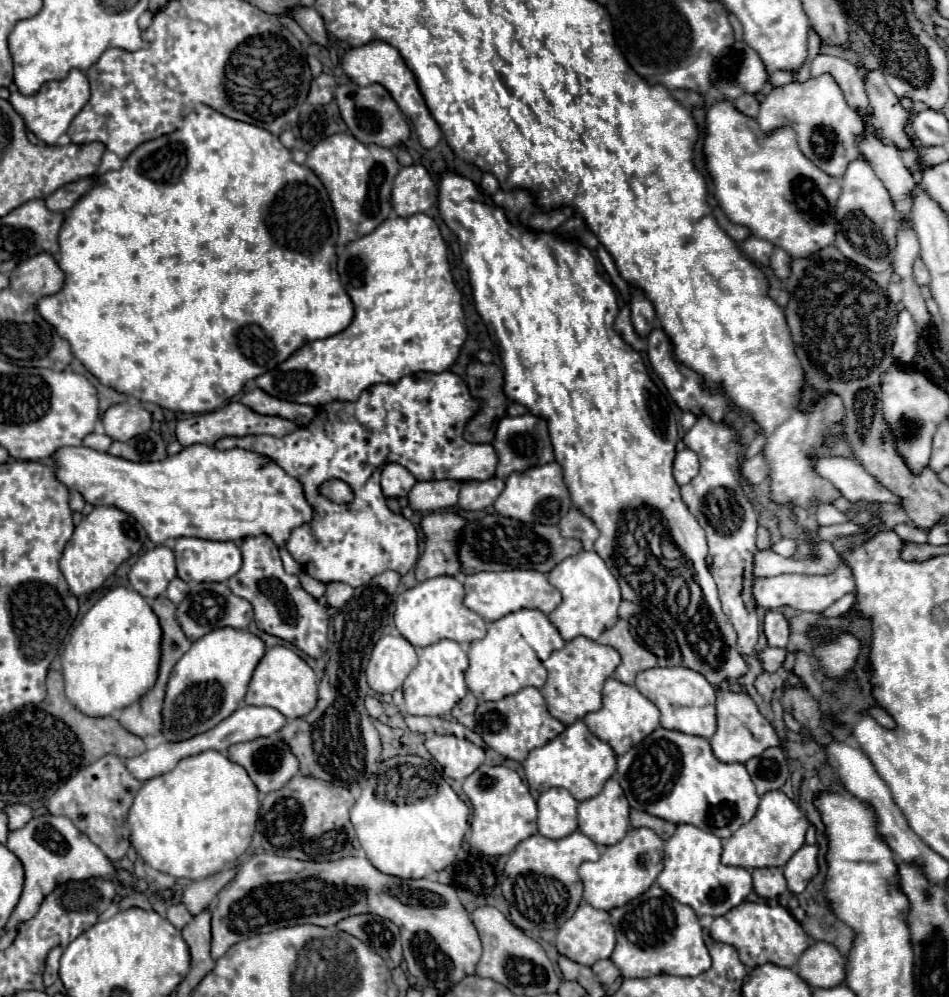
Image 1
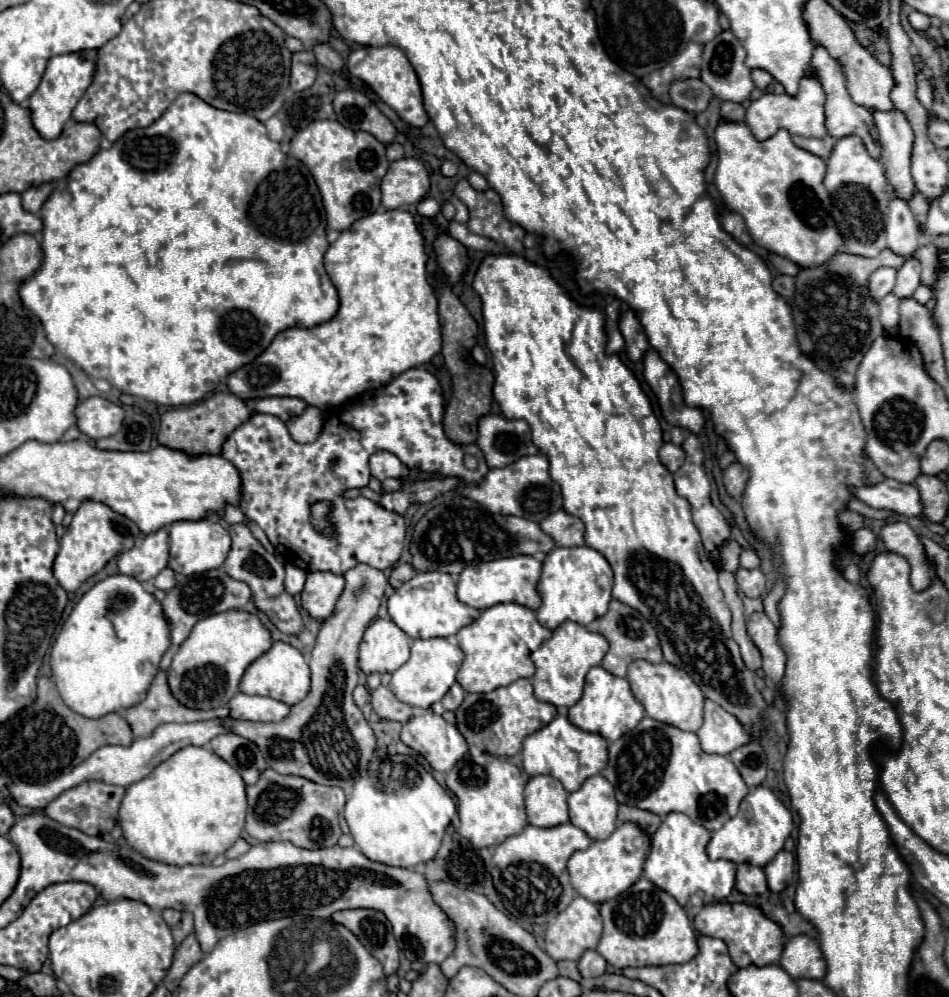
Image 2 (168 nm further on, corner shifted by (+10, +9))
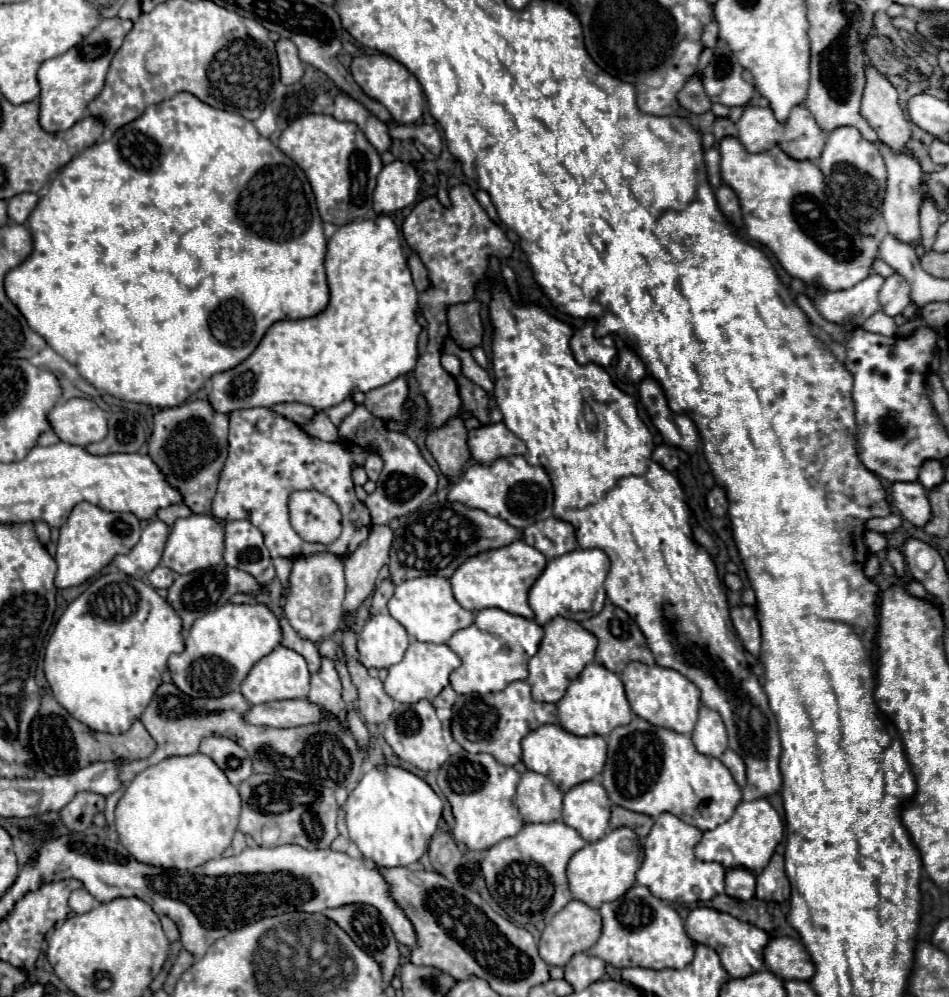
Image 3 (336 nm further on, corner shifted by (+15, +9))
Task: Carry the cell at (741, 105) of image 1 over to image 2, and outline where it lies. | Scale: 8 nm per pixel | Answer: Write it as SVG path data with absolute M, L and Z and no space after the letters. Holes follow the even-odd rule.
M723 101L721 103L721 117L729 121L745 121L745 107L741 103Z

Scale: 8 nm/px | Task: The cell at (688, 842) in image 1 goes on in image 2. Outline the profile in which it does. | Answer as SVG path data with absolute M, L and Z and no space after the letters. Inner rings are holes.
M669 813L651 837L651 853L643 865L643 875L673 895L681 907L723 901L735 887L737 865L731 861L711 861L705 851L709 839L711 833L703 825L693 823L683 813Z

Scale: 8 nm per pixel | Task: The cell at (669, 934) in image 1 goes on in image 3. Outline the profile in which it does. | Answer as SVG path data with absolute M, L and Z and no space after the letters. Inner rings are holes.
M642 885L632 887L626 895L600 907L602 935L588 955L600 957L602 961L624 969L624 967L646 967L646 969L684 969L694 957L694 941L684 931L684 921L658 897Z

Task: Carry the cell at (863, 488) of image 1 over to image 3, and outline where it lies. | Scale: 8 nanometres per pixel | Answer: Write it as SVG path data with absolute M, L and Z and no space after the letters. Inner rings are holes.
M918 481L894 483L892 505L900 513L902 519L910 521L916 527L924 527L932 519L932 507L928 501L928 493Z

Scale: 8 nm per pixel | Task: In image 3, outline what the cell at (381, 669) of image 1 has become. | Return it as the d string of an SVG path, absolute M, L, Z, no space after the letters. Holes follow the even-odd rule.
M388 613L372 617L358 635L358 653L364 667L392 667L404 657L408 649L406 629Z

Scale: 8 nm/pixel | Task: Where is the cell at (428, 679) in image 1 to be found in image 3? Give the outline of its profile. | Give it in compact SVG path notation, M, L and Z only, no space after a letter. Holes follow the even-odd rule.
M412 641L404 659L388 669L388 679L384 681L384 689L392 699L400 703L416 703L420 699L432 701L448 685L448 677L456 667L460 667L460 659L448 645Z

